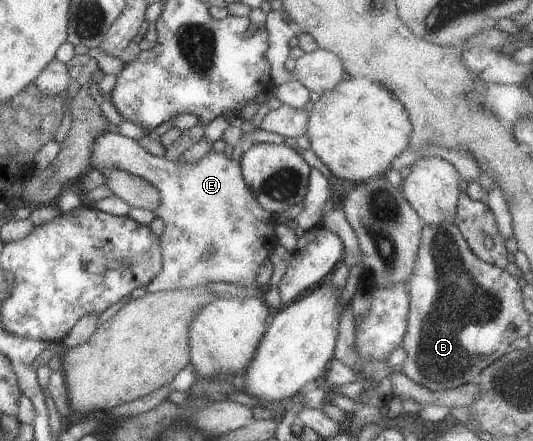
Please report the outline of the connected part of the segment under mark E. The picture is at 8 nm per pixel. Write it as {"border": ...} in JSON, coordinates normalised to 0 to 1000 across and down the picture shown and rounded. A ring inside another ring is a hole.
{"border":[[[195,297],[178,313],[167,349],[167,381],[205,379],[263,401],[285,420],[298,440],[289,494],[308,503],[298,533],[302,571],[300,617],[270,651],[274,664],[289,660],[353,655],[385,642],[420,642],[463,651],[477,646],[484,603],[522,553],[514,531],[516,490],[497,478],[477,449],[473,433],[458,417],[448,372],[417,347],[390,342],[364,372],[338,372],[308,356],[291,356],[274,345],[255,317],[223,306],[218,297]]]}

